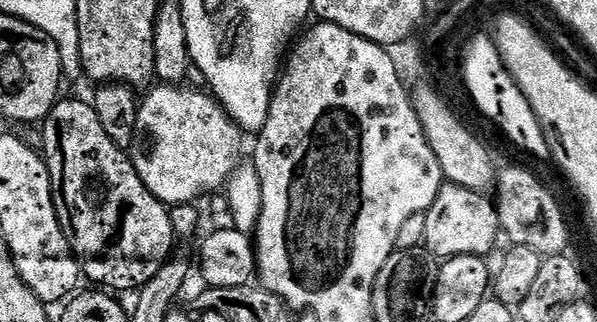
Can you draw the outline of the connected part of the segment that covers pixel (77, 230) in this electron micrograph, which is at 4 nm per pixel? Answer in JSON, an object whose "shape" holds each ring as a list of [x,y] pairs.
{"shape":[[[57,100],[56,106],[42,122],[42,156],[48,162],[48,174],[52,180],[54,211],[58,215],[62,231],[72,242],[72,254],[80,262],[81,274],[96,284],[93,286],[103,287],[108,291],[139,291],[173,256],[174,234],[169,206],[159,201],[144,186],[138,171],[132,166],[129,154],[118,148],[109,135],[106,135],[93,106],[87,100],[64,100]]]}

